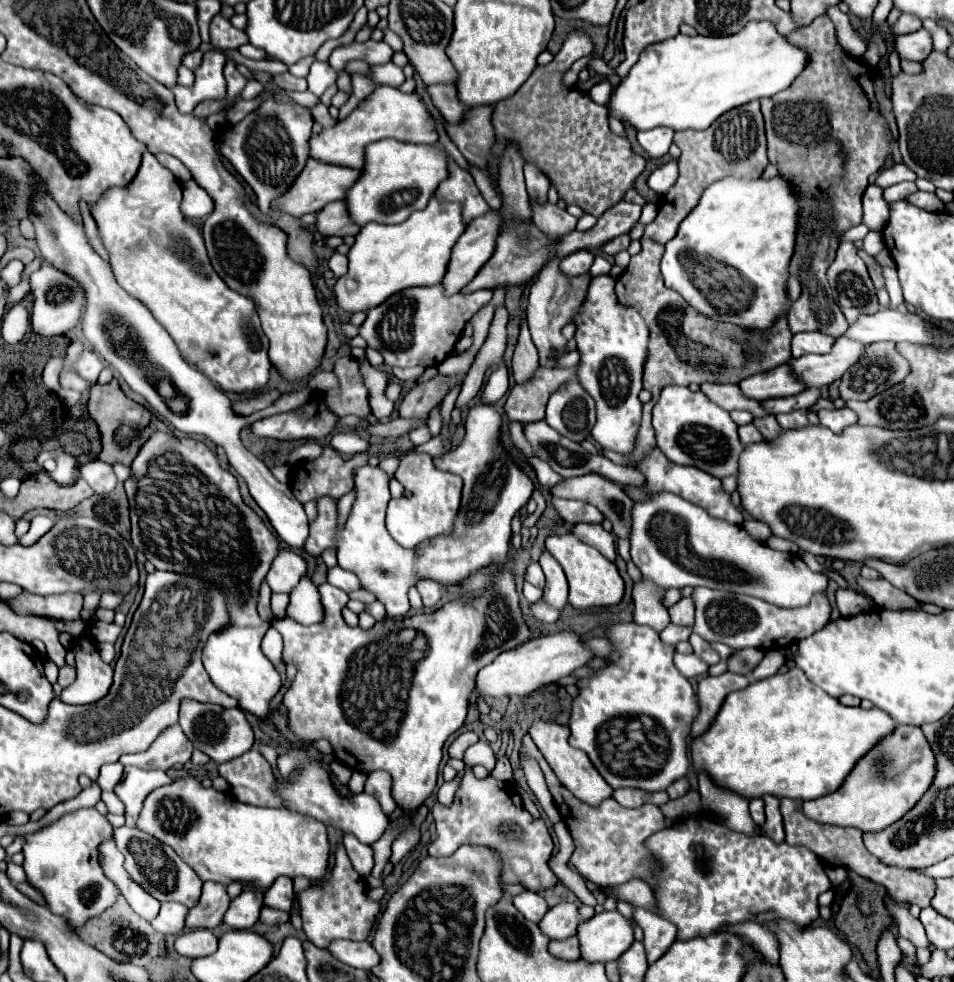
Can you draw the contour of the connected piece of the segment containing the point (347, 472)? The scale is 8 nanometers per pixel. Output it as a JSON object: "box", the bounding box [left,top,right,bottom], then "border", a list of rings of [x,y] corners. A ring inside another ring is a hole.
{"box":[290,446,368,504],"border":[[[324,446],[322,454],[316,460],[298,462],[298,464],[292,466],[292,470],[290,470],[292,494],[300,504],[306,504],[310,500],[320,500],[324,496],[338,500],[354,488],[354,482],[352,482],[354,468],[358,468],[362,464],[368,464],[368,460],[367,453],[360,453],[358,456],[352,456],[352,458],[344,458],[344,456],[338,456],[338,452],[331,446]]]}

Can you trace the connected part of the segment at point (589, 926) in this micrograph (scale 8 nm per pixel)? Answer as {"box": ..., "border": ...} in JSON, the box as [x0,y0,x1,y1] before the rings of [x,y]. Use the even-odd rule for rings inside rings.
{"box":[576,912,634,964],"border":[[[600,912],[594,914],[590,920],[584,920],[578,924],[576,936],[580,940],[580,956],[582,960],[594,964],[594,962],[612,962],[618,960],[634,942],[632,934],[632,922],[628,918],[622,918],[618,912]]]}

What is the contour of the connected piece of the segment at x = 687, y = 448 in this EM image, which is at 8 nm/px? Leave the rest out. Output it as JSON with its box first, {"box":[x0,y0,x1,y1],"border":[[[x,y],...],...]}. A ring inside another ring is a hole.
{"box":[652,386,744,478],"border":[[[666,386],[652,410],[652,426],[658,448],[676,464],[696,466],[716,478],[738,472],[738,456],[744,448],[736,434],[736,424],[730,414],[710,402],[702,392],[692,392],[684,386]]]}

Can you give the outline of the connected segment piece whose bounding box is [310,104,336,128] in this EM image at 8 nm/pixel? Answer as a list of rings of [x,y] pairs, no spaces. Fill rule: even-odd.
[[[318,104],[318,106],[314,106],[314,108],[310,108],[310,112],[312,112],[312,116],[314,116],[314,120],[318,120],[324,128],[326,126],[332,126],[332,124],[336,124],[336,120],[328,114],[328,108],[324,106],[324,104]]]

